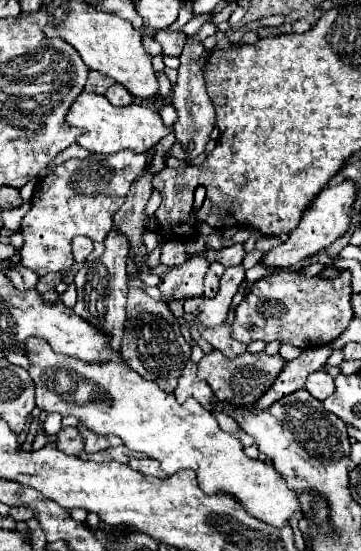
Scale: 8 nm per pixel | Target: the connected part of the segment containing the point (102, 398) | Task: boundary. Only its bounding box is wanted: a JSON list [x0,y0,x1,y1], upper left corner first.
[23,338,301,528]

